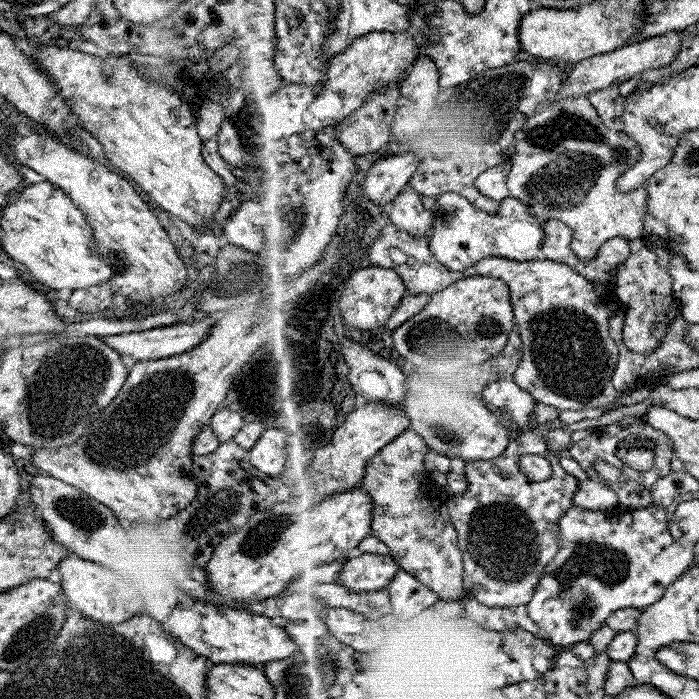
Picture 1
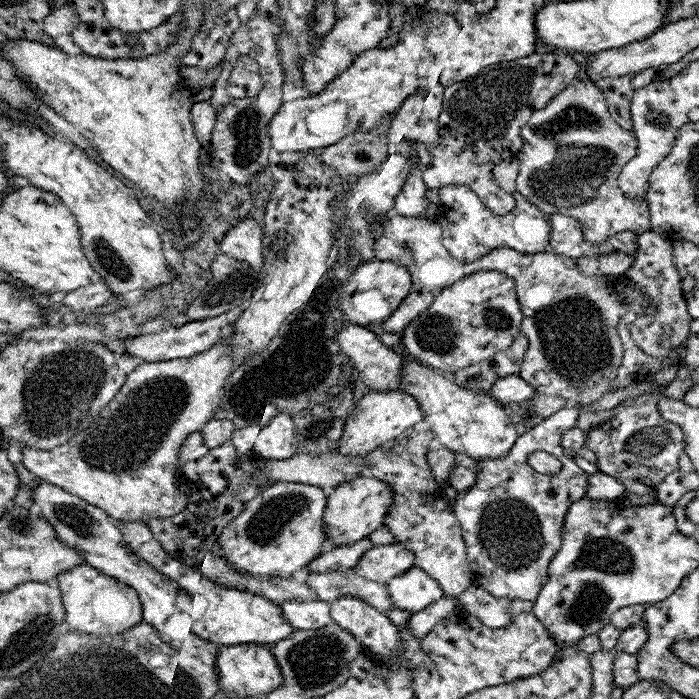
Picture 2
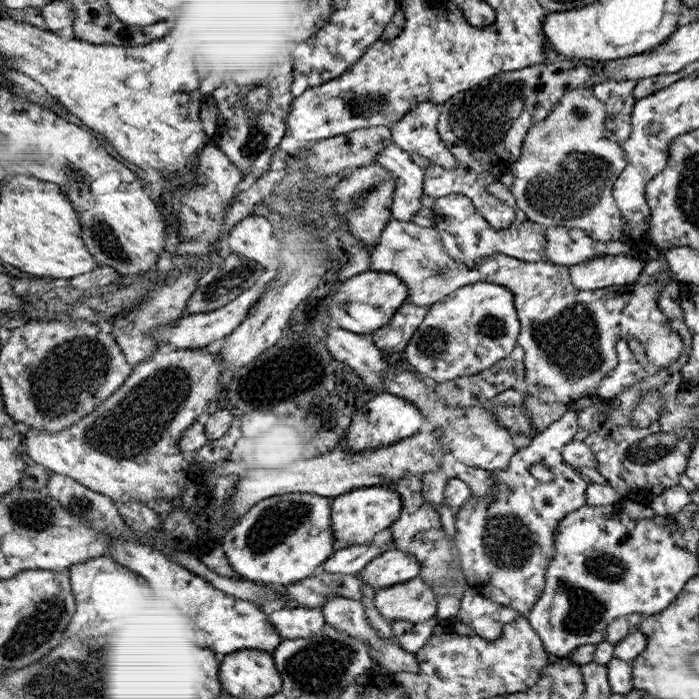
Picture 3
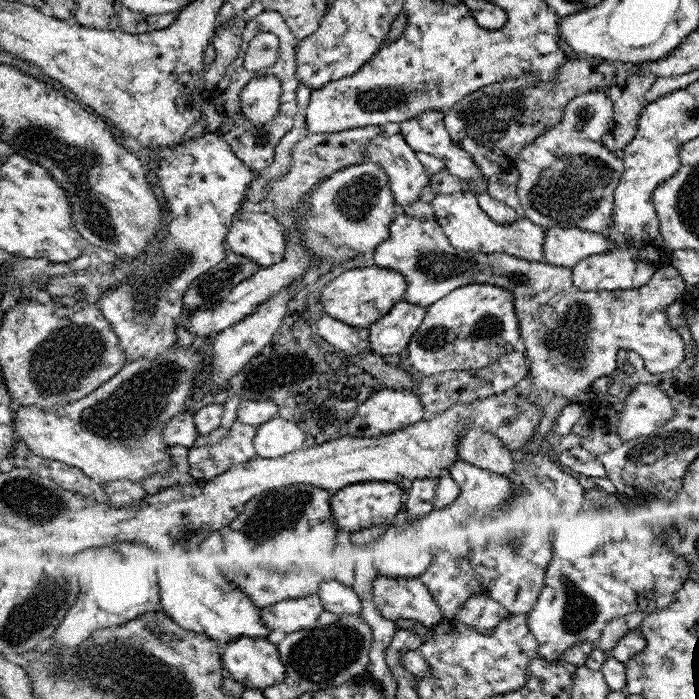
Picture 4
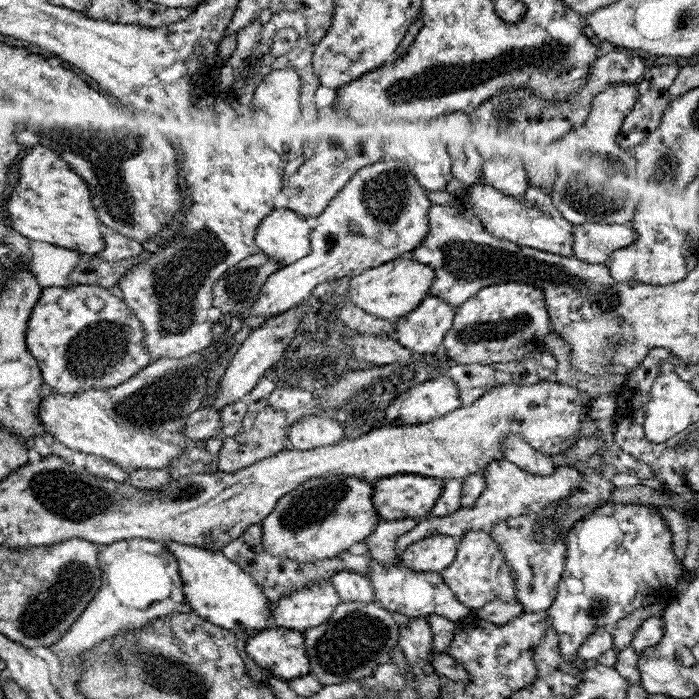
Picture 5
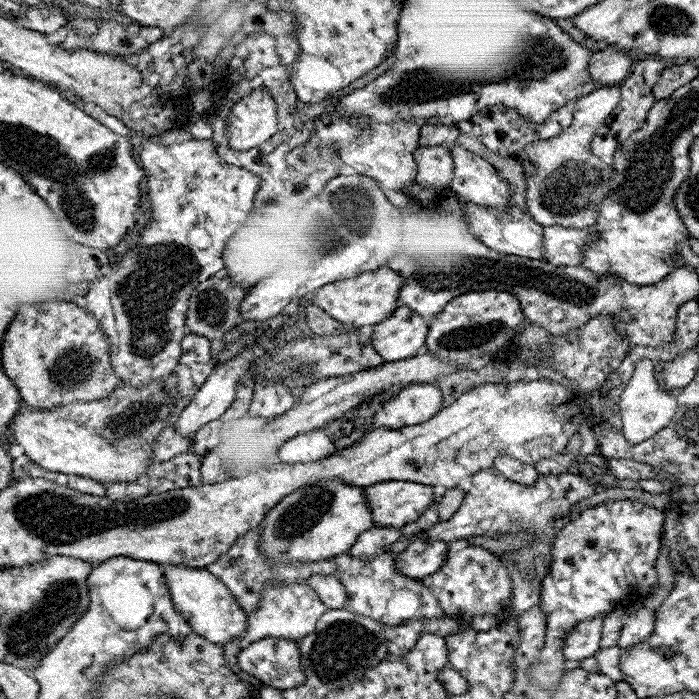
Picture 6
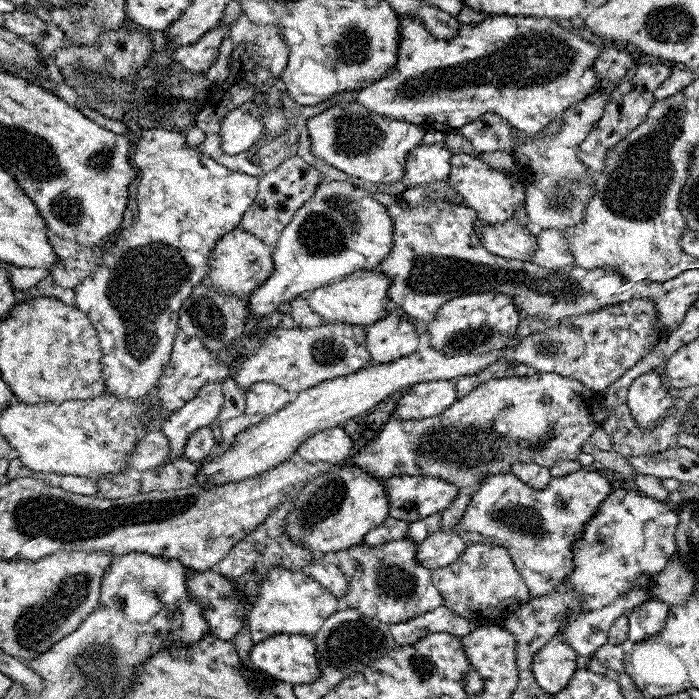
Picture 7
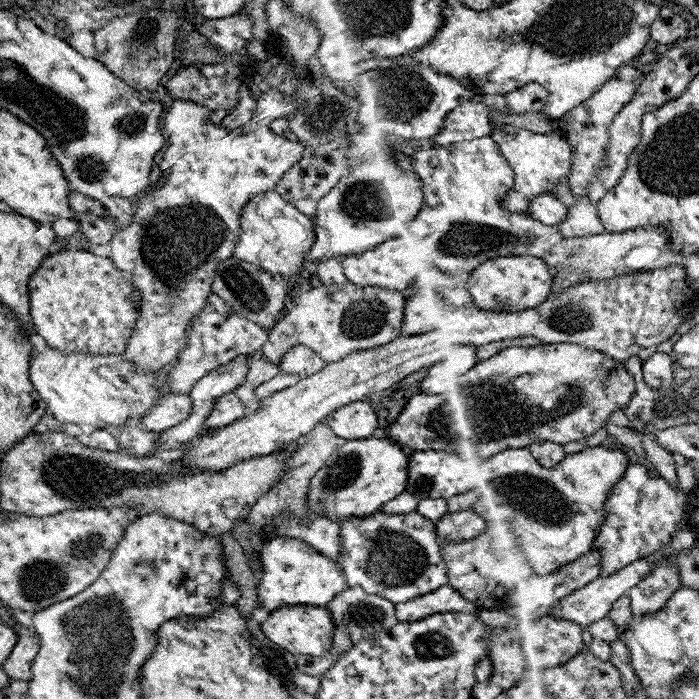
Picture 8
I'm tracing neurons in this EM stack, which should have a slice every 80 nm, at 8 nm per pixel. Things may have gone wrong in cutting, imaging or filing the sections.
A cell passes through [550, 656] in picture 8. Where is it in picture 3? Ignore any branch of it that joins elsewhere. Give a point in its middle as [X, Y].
[606, 566]

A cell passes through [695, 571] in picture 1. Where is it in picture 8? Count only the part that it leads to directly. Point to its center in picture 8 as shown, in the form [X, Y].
[680, 640]

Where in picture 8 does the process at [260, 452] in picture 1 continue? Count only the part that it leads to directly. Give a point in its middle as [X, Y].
[357, 421]

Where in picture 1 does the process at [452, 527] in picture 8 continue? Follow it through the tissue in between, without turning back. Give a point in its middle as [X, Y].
[362, 572]

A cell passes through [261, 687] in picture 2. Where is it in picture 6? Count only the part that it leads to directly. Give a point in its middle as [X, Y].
[277, 663]

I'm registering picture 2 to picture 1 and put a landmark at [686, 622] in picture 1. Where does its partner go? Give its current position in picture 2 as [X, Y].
[692, 616]

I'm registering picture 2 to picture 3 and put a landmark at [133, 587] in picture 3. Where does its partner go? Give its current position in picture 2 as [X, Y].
[128, 598]

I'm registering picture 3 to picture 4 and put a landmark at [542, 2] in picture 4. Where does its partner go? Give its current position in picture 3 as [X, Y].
[535, 1]

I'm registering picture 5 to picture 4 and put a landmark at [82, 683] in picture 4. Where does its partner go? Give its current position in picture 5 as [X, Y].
[99, 677]

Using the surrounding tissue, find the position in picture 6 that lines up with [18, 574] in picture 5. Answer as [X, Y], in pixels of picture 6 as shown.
[1, 597]

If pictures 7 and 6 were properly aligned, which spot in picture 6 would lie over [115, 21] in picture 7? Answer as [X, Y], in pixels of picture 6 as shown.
[122, 18]

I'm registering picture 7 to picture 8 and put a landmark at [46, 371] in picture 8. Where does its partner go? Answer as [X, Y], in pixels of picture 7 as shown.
[16, 417]

